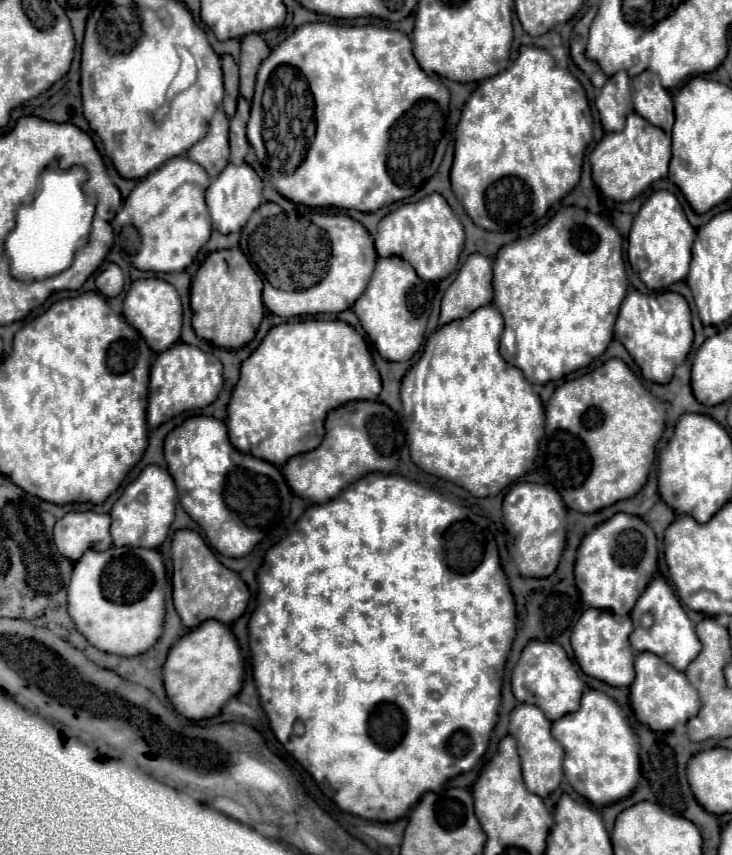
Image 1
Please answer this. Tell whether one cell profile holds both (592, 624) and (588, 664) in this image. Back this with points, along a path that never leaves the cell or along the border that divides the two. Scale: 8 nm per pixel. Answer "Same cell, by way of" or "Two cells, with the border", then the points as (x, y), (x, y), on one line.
Same cell, by way of (592, 650), (585, 663)

